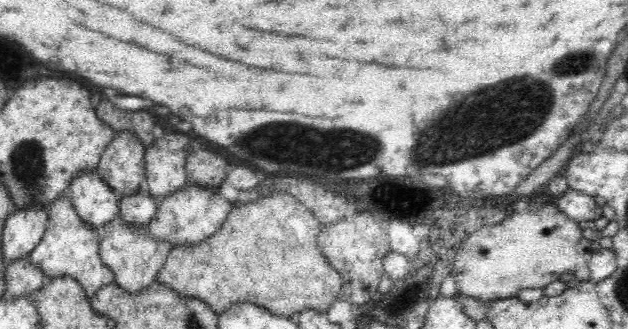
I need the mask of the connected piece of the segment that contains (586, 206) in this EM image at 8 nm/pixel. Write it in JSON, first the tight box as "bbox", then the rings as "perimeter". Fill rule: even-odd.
{"bbox":[554,188,599,222],"perimeter":[[[570,188],[557,197],[554,205],[576,222],[594,221],[599,214],[599,207],[593,197]]]}

